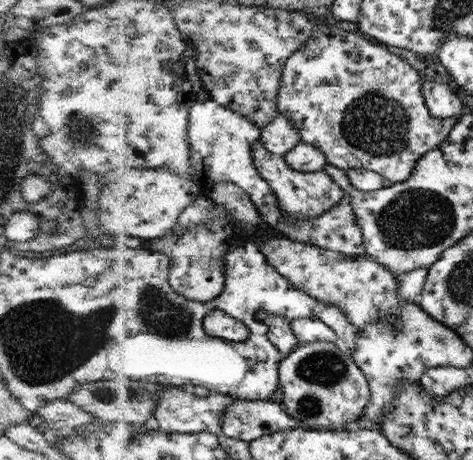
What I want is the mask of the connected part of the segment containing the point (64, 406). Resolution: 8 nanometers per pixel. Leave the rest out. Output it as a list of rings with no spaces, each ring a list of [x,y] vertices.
[[[53,399],[41,405],[38,422],[45,422],[56,431],[65,432],[95,422],[95,417],[86,413],[69,399]]]

